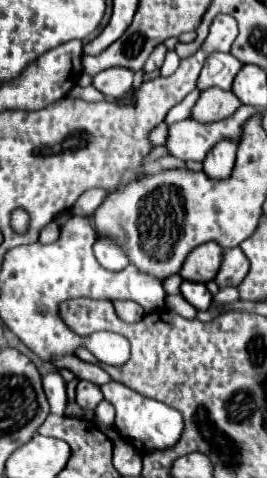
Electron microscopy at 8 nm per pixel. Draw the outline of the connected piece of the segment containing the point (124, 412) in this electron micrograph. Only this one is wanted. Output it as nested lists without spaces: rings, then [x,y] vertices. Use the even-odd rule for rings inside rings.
[[[119,382],[103,384],[101,392],[103,392],[105,400],[109,400],[115,406],[115,430],[121,434],[121,438],[125,438],[139,452],[143,452],[143,450],[149,452],[149,450],[155,450],[155,448],[169,448],[181,438],[181,434],[183,434],[183,416],[179,412],[175,412],[173,408],[167,408],[161,402],[149,400],[149,398],[141,396],[139,392],[127,388]]]

